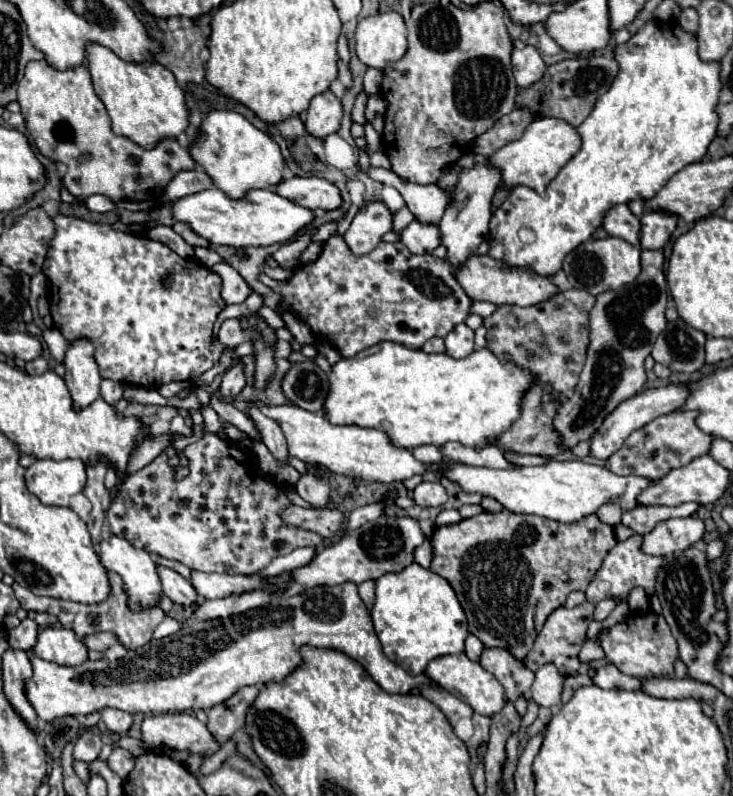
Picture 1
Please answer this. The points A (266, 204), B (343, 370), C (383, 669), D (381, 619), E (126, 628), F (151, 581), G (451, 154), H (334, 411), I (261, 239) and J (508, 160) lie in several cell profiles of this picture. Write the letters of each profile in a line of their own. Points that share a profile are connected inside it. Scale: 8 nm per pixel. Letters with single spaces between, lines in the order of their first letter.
A I
B H
C
D
E
F
G
J

